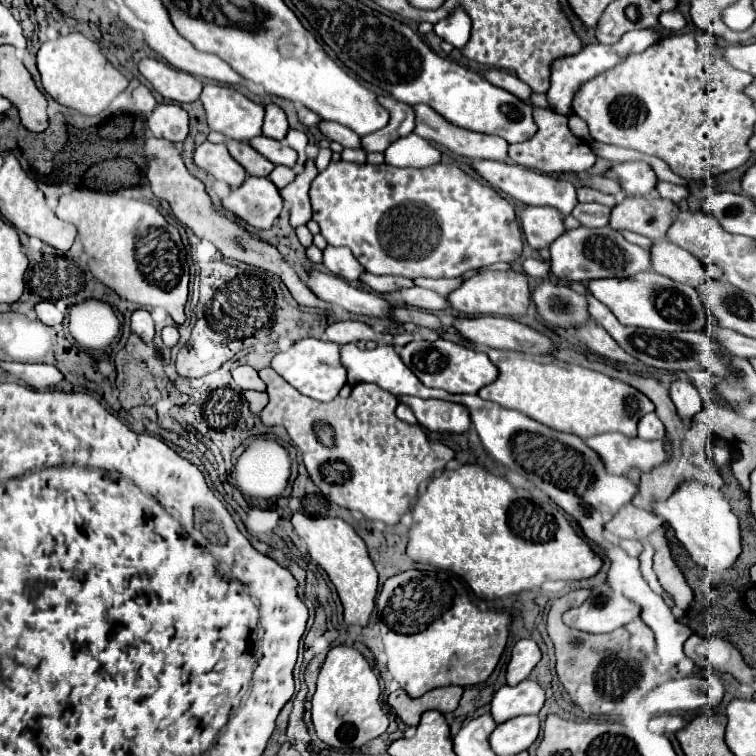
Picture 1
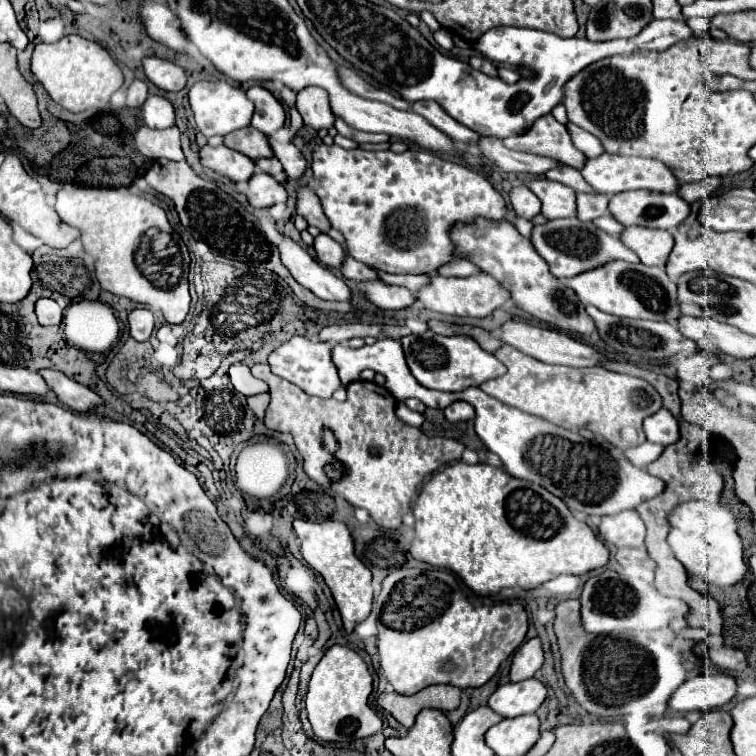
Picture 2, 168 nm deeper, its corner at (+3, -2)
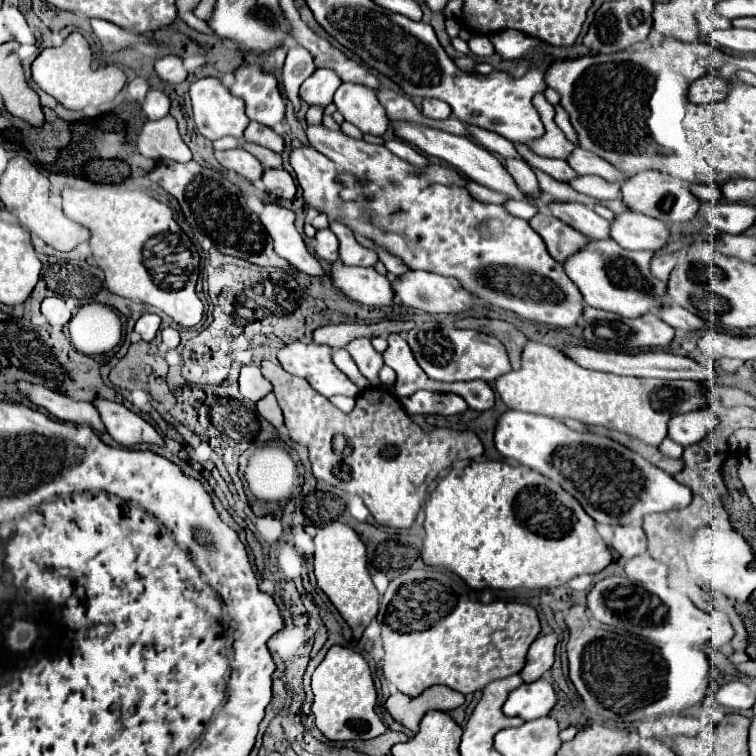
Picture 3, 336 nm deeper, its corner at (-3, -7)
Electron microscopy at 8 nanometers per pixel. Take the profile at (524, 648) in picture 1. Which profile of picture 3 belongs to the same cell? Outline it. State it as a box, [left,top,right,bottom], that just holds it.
[521,634,557,682]

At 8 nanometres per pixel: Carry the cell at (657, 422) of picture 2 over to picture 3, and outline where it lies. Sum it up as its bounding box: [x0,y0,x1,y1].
[669,408,721,446]

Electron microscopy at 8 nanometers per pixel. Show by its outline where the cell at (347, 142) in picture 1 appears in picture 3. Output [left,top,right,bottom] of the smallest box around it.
[299,68,341,106]

